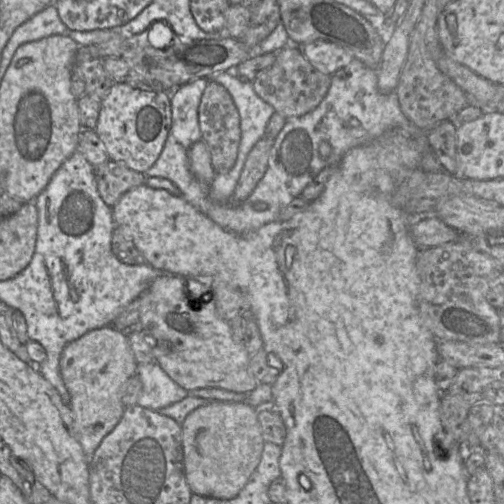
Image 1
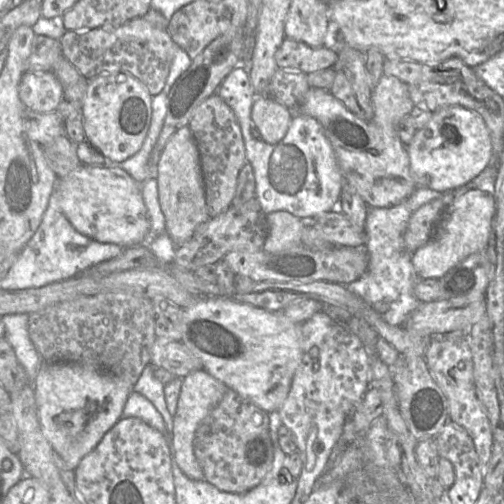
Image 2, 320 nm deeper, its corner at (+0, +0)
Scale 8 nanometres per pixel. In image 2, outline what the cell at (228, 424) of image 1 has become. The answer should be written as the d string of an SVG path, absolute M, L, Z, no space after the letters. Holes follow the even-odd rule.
M195 371L183 378L177 410L173 416L172 448L180 469L192 480L204 480L203 471L194 454L193 441L196 430L208 414L218 405L227 389L222 382L207 371Z

